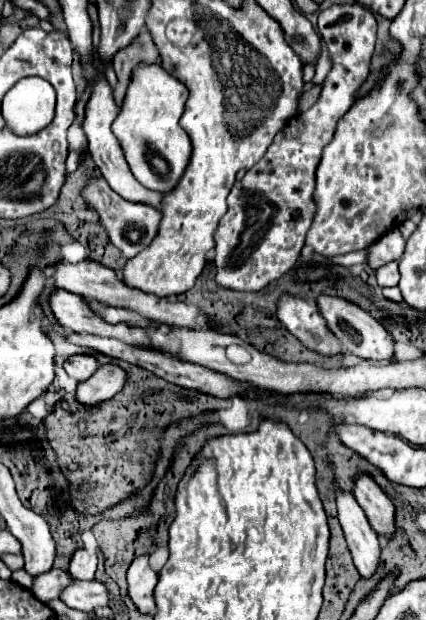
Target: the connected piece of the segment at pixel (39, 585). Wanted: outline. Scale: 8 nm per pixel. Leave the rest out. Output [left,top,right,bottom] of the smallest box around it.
[28,568,72,604]

